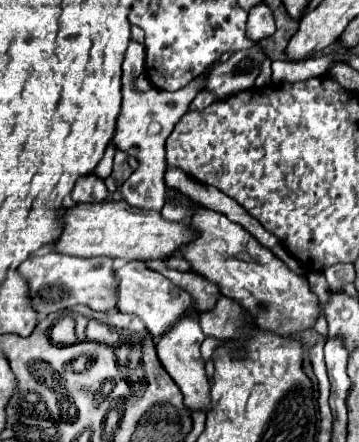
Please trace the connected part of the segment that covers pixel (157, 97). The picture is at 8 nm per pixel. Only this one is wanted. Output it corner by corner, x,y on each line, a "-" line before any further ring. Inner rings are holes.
130,42
124,64
122,64
122,108
116,124
114,144
116,148
128,152
130,156
136,156
140,162
140,168
132,172
132,176
122,184
120,194
122,200
126,200
134,208
142,210
154,210
160,212
166,204
166,184
164,184
164,170
166,170
166,158
164,158
164,144
170,132
174,130
174,124
188,112
188,104
194,100
194,96
204,88
204,76
194,78
188,86
176,90
176,92
162,92
158,88
152,88
148,92
136,92
134,90
134,78
144,72
144,46
138,42

